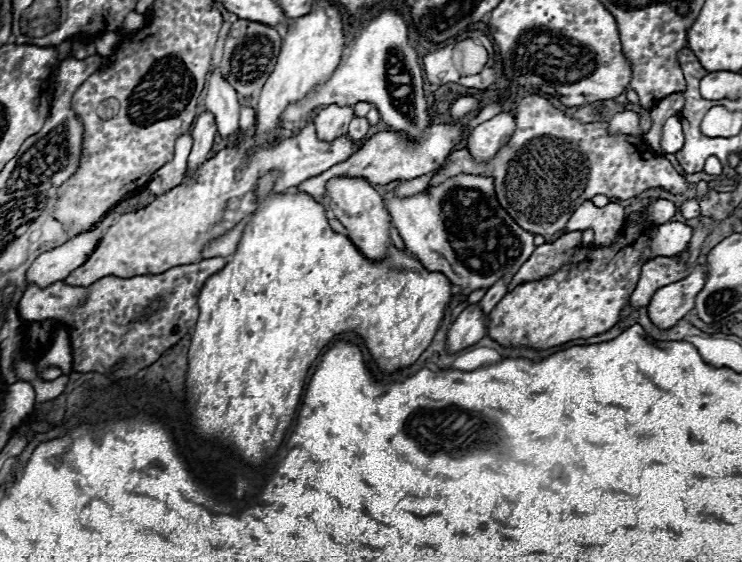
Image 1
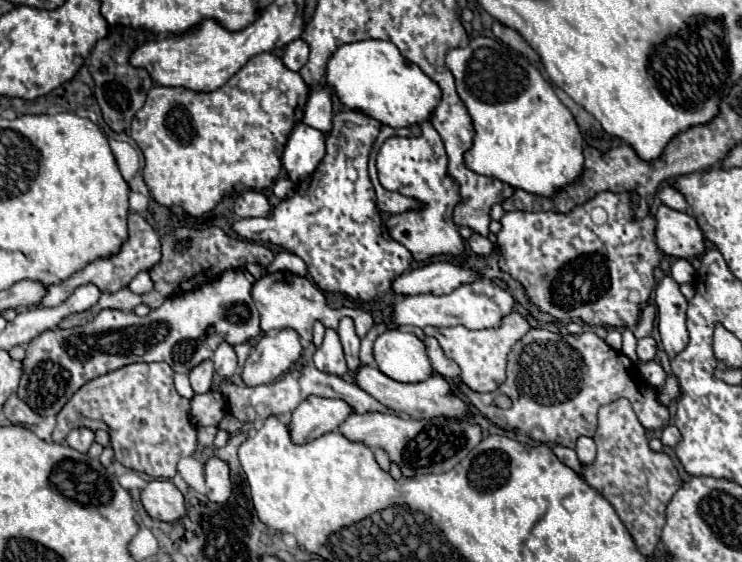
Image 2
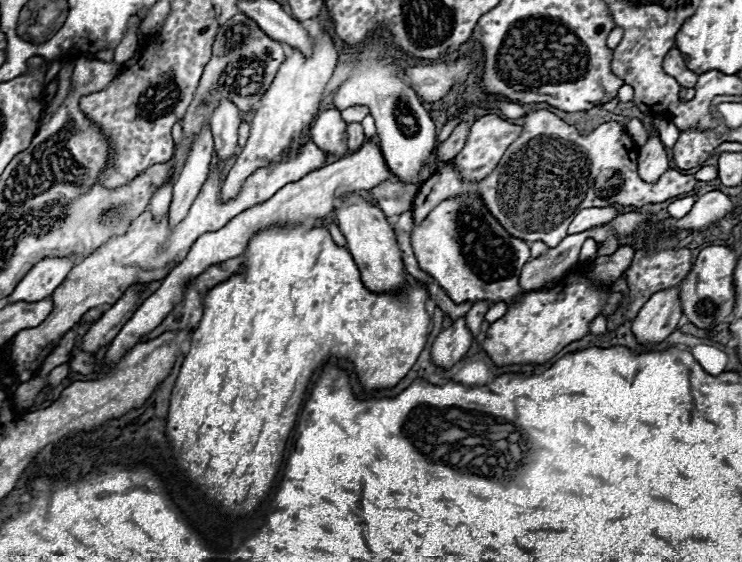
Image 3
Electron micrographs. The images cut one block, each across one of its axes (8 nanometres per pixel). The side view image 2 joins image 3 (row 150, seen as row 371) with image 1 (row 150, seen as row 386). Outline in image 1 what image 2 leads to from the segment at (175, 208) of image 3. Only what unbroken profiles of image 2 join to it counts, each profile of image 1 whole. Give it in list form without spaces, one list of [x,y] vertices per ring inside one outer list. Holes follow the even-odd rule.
[[[202,112],[198,114],[194,126],[192,126],[192,138],[194,138],[194,146],[192,152],[188,156],[188,170],[186,174],[194,174],[196,168],[200,164],[204,164],[210,156],[214,138],[216,138],[216,120],[212,112]]]

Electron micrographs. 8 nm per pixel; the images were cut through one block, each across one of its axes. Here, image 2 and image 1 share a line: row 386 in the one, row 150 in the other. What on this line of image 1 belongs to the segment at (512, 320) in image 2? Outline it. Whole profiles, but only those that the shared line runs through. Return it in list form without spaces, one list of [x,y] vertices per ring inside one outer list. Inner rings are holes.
[[[500,112],[472,128],[468,136],[468,150],[476,160],[490,160],[512,138],[514,130],[514,116],[510,112]]]

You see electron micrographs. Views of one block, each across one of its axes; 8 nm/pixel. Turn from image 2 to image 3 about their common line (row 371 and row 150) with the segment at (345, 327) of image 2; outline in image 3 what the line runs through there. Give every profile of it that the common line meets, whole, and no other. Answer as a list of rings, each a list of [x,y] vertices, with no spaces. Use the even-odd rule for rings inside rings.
[[[348,124],[348,150],[356,152],[366,142],[360,124]]]

